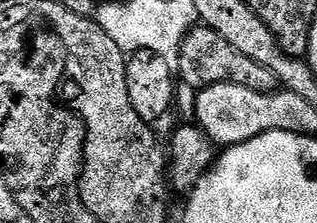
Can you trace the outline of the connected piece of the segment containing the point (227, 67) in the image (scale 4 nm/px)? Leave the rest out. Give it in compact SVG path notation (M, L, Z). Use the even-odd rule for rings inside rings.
M197 24L191 29L181 44L177 78L182 85L184 82L185 85L192 86L192 91L195 92L209 88L213 84L225 84L226 82L241 84L241 88L253 88L257 92L266 94L280 89L277 76L273 76L269 68L257 64L257 60L249 60L249 56L237 52L233 44L228 44L222 36L217 36L213 28L202 24Z

